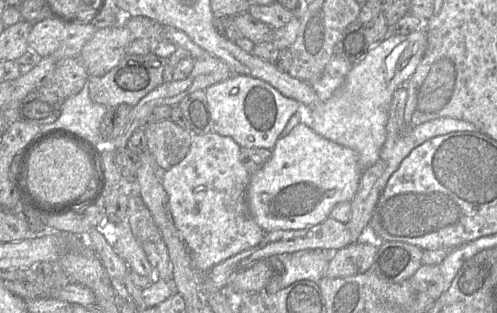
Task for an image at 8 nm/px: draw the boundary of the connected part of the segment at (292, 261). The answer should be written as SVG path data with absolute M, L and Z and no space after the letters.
M305 249L278 254L286 270L282 279L282 288L300 280L318 282L324 276L334 251L336 250Z

